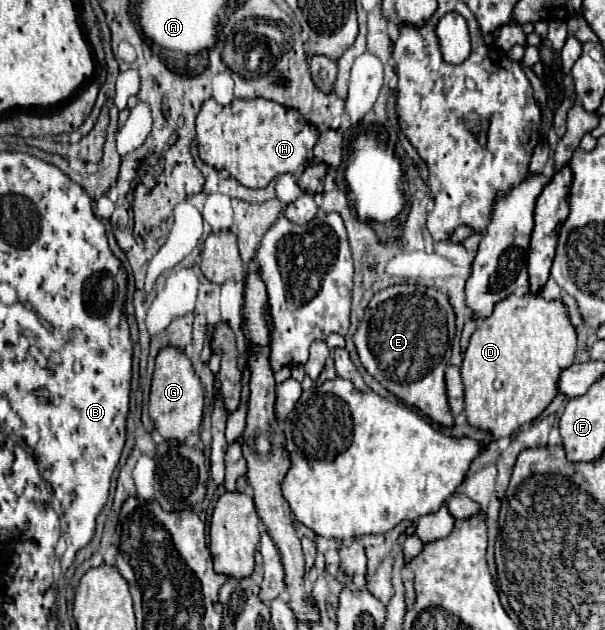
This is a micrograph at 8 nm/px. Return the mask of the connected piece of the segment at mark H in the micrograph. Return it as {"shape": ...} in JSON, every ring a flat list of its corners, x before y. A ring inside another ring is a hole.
{"shape":[[263,97,235,99,225,107,209,99,197,115,197,145,201,159,215,169,229,169,231,177,251,189,267,187,273,177,293,173,311,161,317,139,317,127,307,123,297,109]]}

